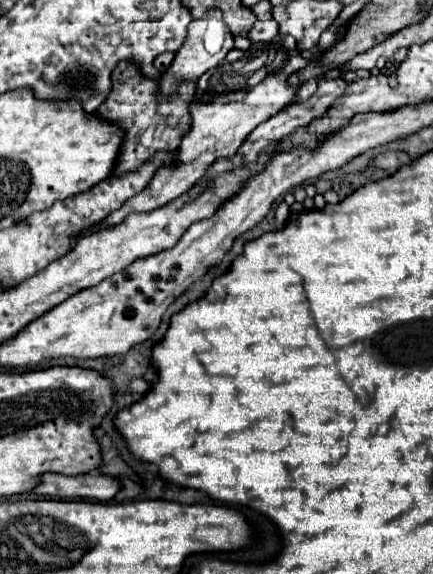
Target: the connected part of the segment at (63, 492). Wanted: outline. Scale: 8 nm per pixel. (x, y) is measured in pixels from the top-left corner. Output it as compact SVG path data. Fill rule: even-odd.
M46 473L42 475L40 485L34 489L34 493L52 497L52 499L98 499L98 501L110 501L120 491L120 481L102 475L102 473L90 473L90 475L60 475L60 473Z

